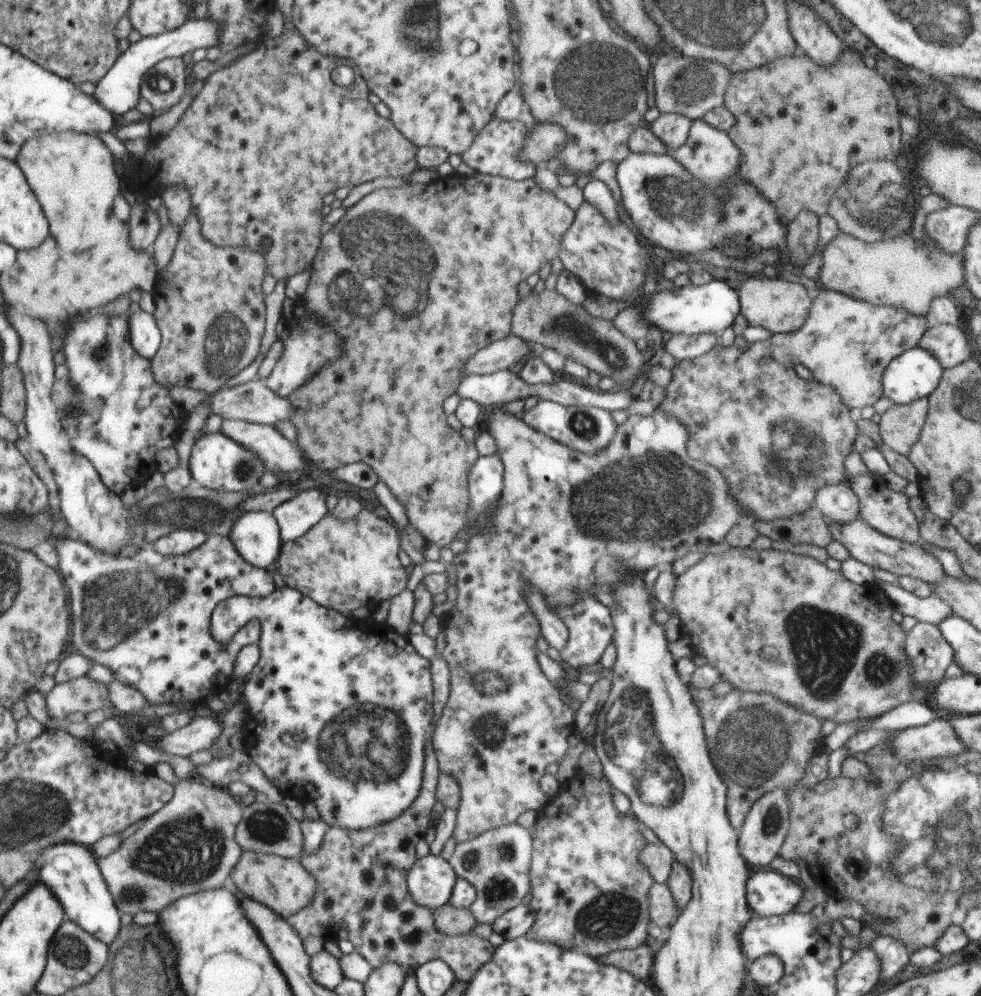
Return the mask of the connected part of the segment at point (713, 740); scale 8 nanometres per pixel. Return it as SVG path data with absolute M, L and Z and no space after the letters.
M732 688L723 696L713 696L709 690L695 691L711 754L715 752L715 760L719 760L719 772L731 780L731 786L727 786L731 795L728 805L731 824L741 828L745 816L749 814L749 807L753 807L760 796L773 792L775 788L799 784L810 760L823 749L824 720L811 716L810 712L799 712L799 709L783 704L783 701L764 692L752 693Z

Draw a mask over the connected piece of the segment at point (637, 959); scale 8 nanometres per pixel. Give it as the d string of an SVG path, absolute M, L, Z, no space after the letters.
M647 945L631 949L619 949L611 951L609 955L603 955L598 962L607 966L614 966L630 972L631 976L639 980L649 979L650 966L652 965L653 953Z

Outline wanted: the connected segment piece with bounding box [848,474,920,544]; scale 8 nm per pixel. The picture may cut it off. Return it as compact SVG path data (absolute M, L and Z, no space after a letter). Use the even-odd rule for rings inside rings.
M871 474L855 475L849 479L848 484L853 490L853 494L857 496L857 502L859 502L858 518L861 521L885 536L909 542L909 544L920 542L918 524L914 513L909 510L908 498L905 493L892 491L885 487L881 478L875 480Z

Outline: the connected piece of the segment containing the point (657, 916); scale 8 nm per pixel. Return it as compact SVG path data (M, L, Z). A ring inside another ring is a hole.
M654 883L650 888L650 918L652 926L670 927L677 918L679 908L666 884Z

